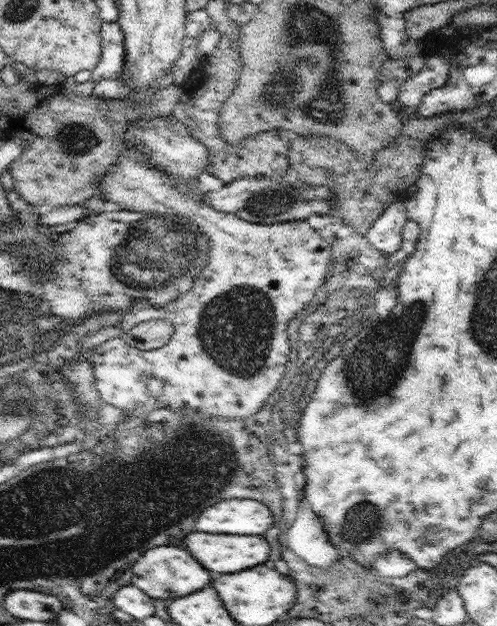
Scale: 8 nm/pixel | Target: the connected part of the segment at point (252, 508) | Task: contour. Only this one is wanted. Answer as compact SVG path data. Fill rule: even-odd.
M226 499L208 507L196 521L198 531L262 535L274 519L271 509L254 499Z

